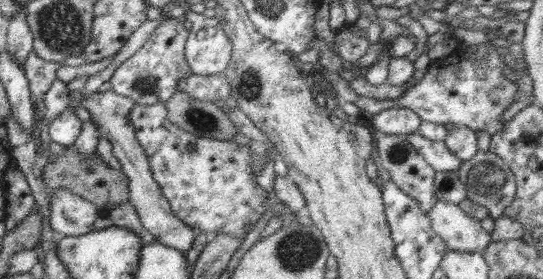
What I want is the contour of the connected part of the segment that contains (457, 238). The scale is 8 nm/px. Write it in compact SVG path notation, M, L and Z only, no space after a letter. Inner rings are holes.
M437 200L428 213L433 230L444 241L448 250L472 253L482 252L491 242L491 235L486 231L479 219L466 215L458 204L451 201Z

